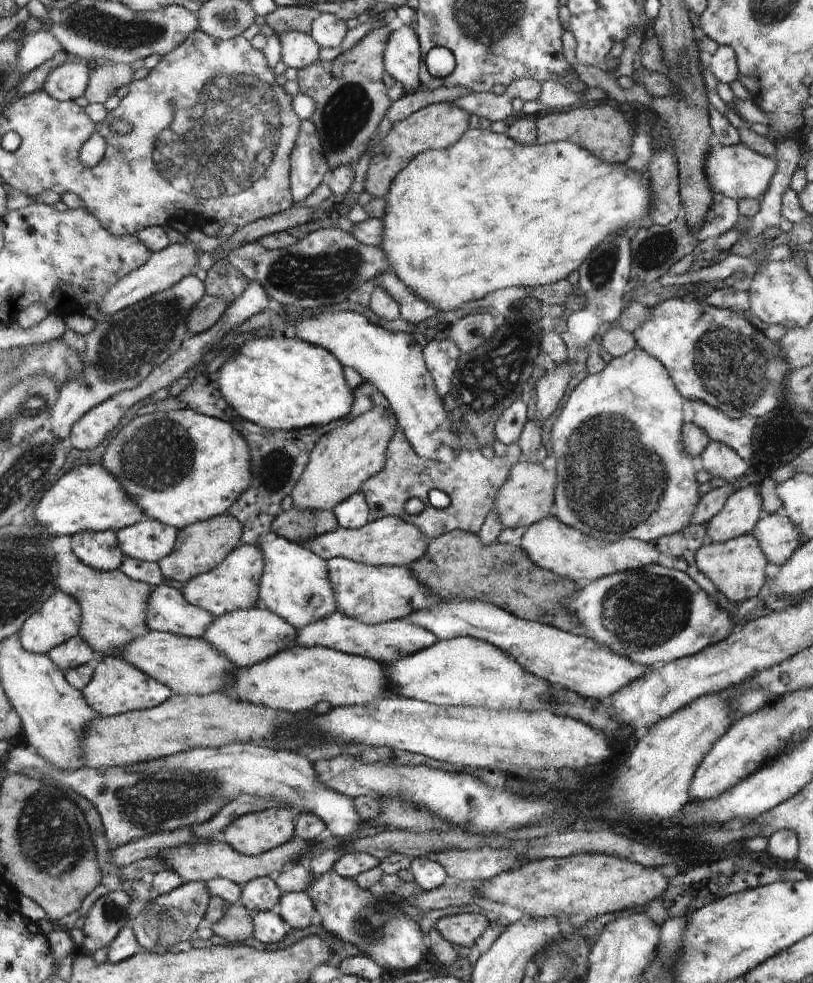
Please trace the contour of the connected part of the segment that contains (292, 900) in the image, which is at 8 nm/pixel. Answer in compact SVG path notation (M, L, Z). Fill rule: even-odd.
M307 891L282 893L276 911L292 929L308 928L317 918L317 905Z

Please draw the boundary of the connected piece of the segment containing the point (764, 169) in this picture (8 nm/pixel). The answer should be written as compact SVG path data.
M715 142L705 156L705 177L714 193L722 193L731 199L737 198L738 201L760 199L776 170L773 158L757 153L742 142L729 146Z

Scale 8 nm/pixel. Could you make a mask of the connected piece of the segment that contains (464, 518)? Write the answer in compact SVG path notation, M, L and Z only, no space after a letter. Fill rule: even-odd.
M399 426L396 427L394 436L388 444L386 466L378 475L371 476L363 484L362 492L369 506L369 520L382 519L386 516L402 517L402 520L421 528L429 540L456 529L478 534L498 498L498 492L507 482L514 464L498 455L495 455L493 460L484 457L480 452L476 435L472 431L467 435L469 440L465 442L463 454L448 465L442 461L420 457L410 446L403 430ZM432 489L442 490L448 494L451 500L448 507L437 509L430 504L428 492ZM416 497L422 500L425 507L419 514L410 515L404 509L404 504L410 498Z

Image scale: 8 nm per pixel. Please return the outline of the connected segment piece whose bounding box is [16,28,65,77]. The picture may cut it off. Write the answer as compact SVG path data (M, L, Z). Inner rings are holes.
M43 28L24 38L16 70L18 74L24 74L24 77L29 76L48 60L54 60L56 56L63 55L64 52L64 46L56 38L56 34Z

